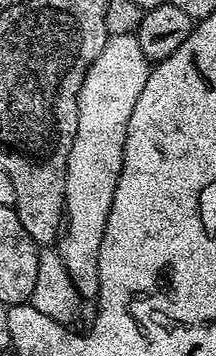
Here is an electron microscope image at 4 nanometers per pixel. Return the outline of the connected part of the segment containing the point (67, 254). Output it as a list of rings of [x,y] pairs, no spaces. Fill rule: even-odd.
[[[134,34],[109,36],[102,54],[94,58],[80,87],[78,98],[78,130],[70,146],[68,181],[64,210],[66,219],[58,240],[58,251],[70,278],[82,298],[100,295],[98,268],[110,206],[124,165],[126,130],[130,114],[138,103],[138,94],[146,87],[150,62]]]

